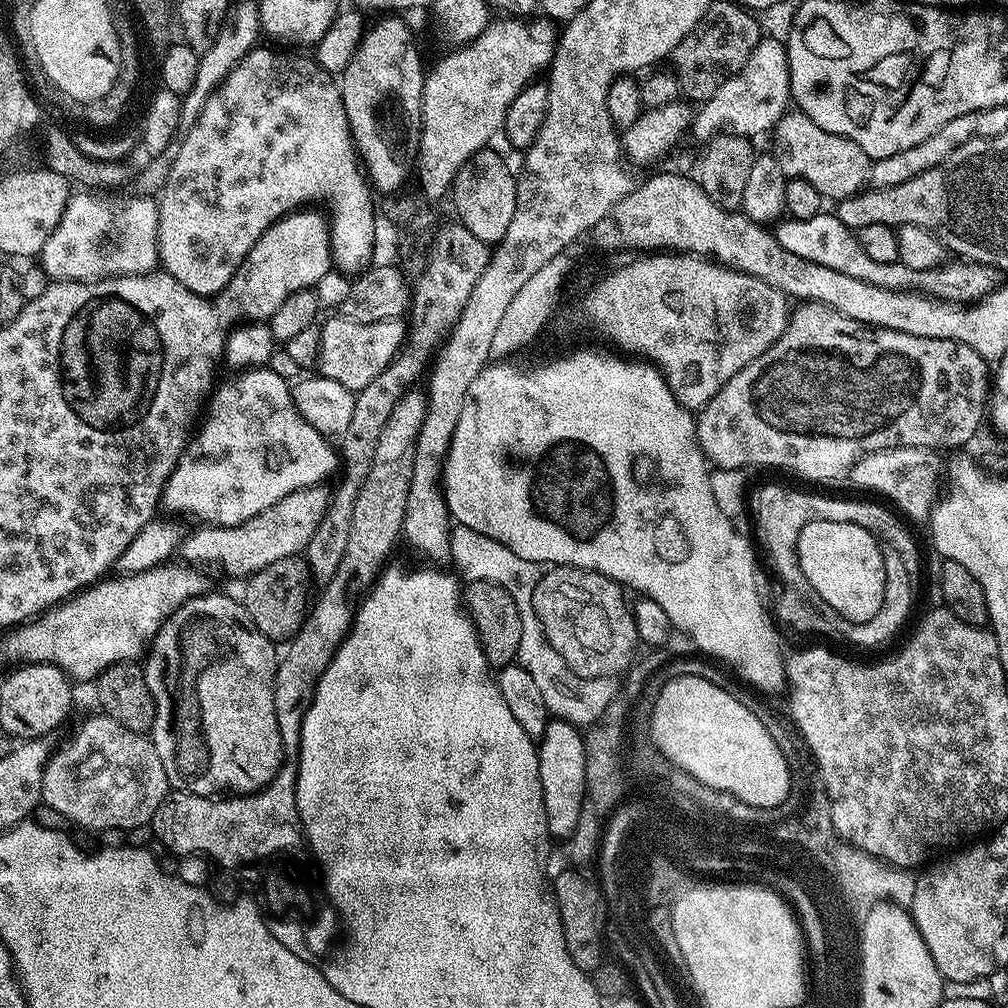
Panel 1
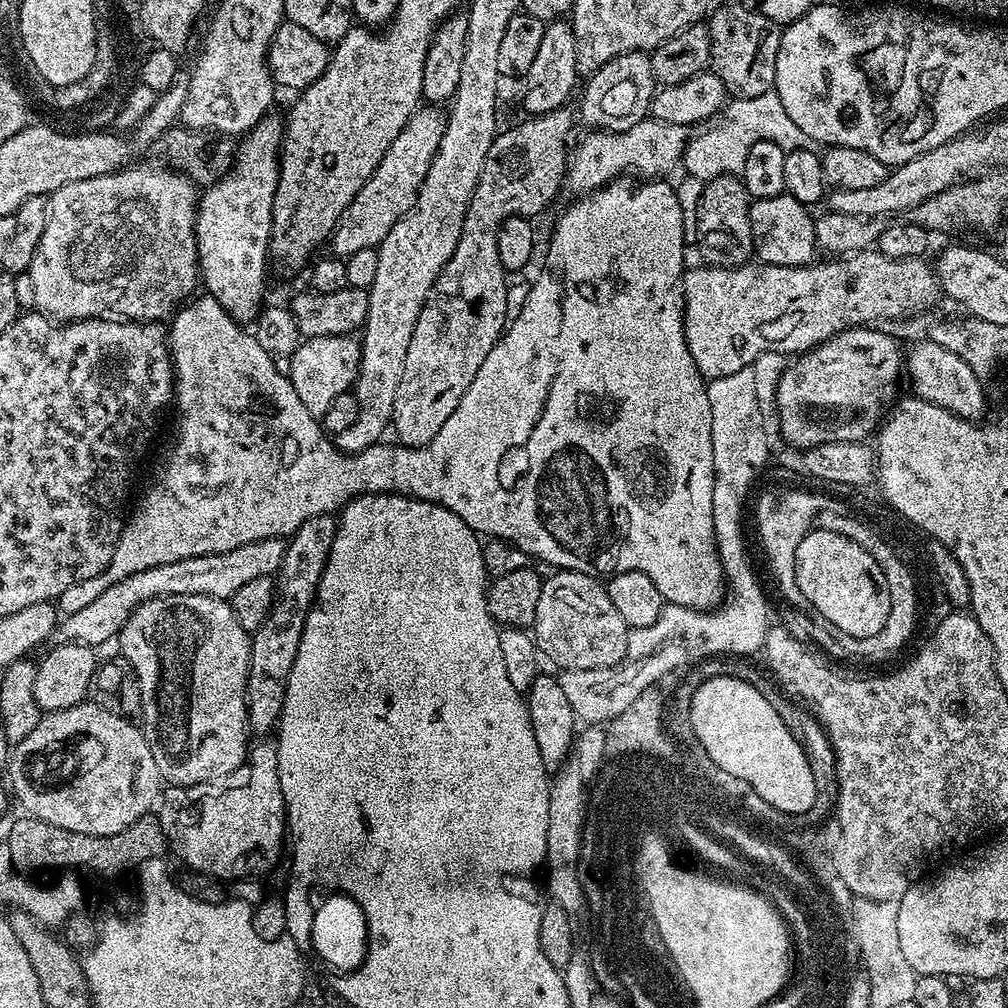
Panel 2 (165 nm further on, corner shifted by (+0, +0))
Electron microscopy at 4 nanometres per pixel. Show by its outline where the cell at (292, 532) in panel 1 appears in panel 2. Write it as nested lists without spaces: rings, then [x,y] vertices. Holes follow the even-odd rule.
[[[283,539],[259,540],[253,544],[243,544],[229,552],[210,552],[206,556],[195,556],[178,562],[166,562],[162,566],[150,566],[138,574],[130,574],[126,578],[109,583],[109,588],[104,588],[89,604],[81,606],[77,612],[72,612],[68,617],[59,621],[58,627],[52,633],[50,640],[53,645],[57,644],[87,644],[97,646],[104,644],[107,640],[115,641],[120,631],[126,626],[132,611],[140,604],[150,602],[159,596],[217,596],[219,600],[228,600],[241,586],[254,578],[272,576],[279,572],[280,563],[284,557],[286,544]]]

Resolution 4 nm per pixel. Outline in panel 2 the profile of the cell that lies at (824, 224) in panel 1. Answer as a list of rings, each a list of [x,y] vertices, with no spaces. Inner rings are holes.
[[[781,194],[775,196],[774,198],[762,198],[761,200],[752,200],[748,206],[748,214],[750,216],[750,234],[752,235],[752,251],[754,253],[755,259],[761,264],[777,264],[778,266],[790,266],[791,268],[803,268],[811,263],[813,263],[814,257],[812,255],[817,255],[818,249],[816,246],[816,235],[814,234],[814,220],[810,215],[808,217],[809,209],[805,205],[800,204],[796,201],[793,196],[787,194]]]

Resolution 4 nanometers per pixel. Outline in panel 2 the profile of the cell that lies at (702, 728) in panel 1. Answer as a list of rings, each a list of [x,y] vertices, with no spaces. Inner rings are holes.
[[[734,677],[710,678],[698,686],[695,699],[687,713],[698,721],[697,732],[700,732],[702,740],[709,744],[708,752],[714,753],[716,760],[722,761],[724,770],[748,782],[752,790],[758,790],[770,806],[776,806],[790,817],[802,814],[809,804],[814,802],[814,774],[802,746],[793,738],[790,730],[786,730],[782,718],[778,718],[778,710],[770,708],[766,698],[762,698],[762,694],[758,694],[752,684]]]

